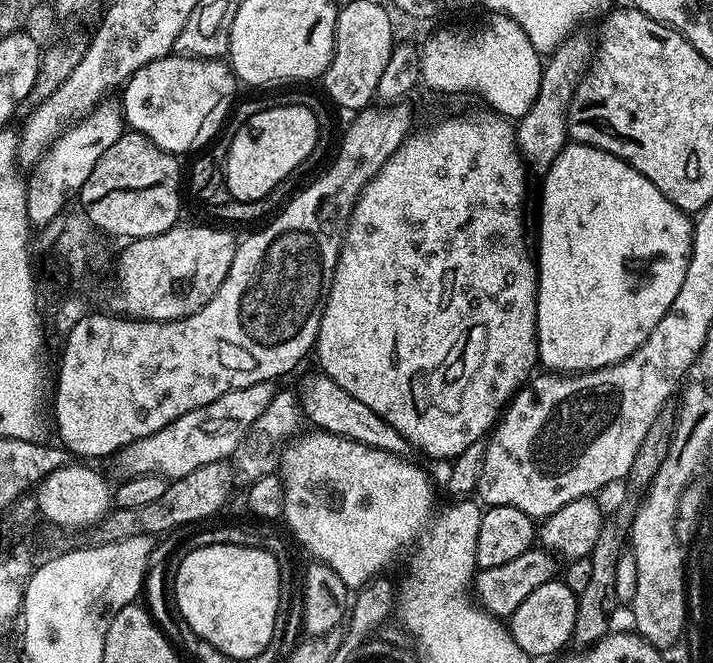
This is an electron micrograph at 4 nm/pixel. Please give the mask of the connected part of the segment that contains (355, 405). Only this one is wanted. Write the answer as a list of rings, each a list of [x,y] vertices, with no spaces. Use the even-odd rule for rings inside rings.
[[[313,370],[308,377],[300,384],[298,389],[299,407],[302,409],[309,425],[325,432],[333,432],[336,436],[345,436],[348,440],[356,440],[359,444],[374,446],[380,450],[404,454],[409,451],[410,445],[394,430],[394,426],[386,424],[370,406],[358,402],[354,394],[346,394],[338,382],[331,380],[326,373],[319,370]],[[407,450],[407,451],[406,451]]]

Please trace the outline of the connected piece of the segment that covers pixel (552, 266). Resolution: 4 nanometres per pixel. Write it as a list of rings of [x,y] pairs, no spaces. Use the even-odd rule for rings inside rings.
[[[568,142],[561,149],[557,157],[544,175],[544,197],[540,200],[540,252],[538,248],[538,279],[536,282],[536,343],[538,345],[538,360],[541,365],[545,364],[545,369],[557,370],[562,374],[571,374],[573,372],[592,372],[595,368],[605,368],[610,364],[617,364],[625,360],[630,354],[634,354],[634,350],[638,350],[638,346],[642,346],[642,342],[646,342],[646,338],[650,338],[650,334],[654,330],[654,326],[658,326],[658,322],[666,314],[666,310],[670,310],[670,306],[674,302],[674,298],[678,298],[678,290],[682,290],[682,278],[686,278],[686,266],[692,257],[692,235],[694,233],[694,220],[689,213],[683,212],[678,206],[674,206],[674,202],[670,202],[662,194],[662,190],[658,190],[658,186],[654,186],[654,182],[650,182],[650,178],[646,178],[642,174],[638,174],[638,170],[634,170],[634,166],[630,166],[622,158],[618,158],[614,154],[610,154],[601,148],[595,148],[589,144],[577,144]]]

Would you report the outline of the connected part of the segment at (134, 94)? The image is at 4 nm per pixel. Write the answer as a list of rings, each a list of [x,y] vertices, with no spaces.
[[[169,54],[141,65],[127,79],[122,88],[122,115],[131,131],[141,132],[162,150],[173,154],[192,152],[217,139],[216,131],[230,116],[229,105],[224,103],[236,88],[236,74],[223,59]]]

